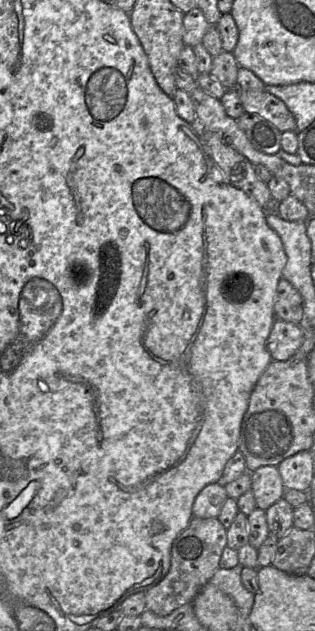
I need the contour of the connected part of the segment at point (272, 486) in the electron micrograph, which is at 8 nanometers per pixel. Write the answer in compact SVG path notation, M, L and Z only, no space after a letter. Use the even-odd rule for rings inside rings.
M262 466L251 472L251 489L258 508L267 510L284 496L282 477L277 466Z

